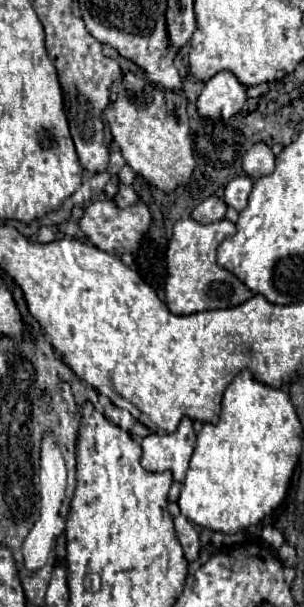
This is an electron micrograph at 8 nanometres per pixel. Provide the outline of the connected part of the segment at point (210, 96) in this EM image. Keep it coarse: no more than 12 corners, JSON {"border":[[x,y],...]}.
{"border":[[221,71],[197,99],[201,117],[229,119],[241,111],[245,85]]}

